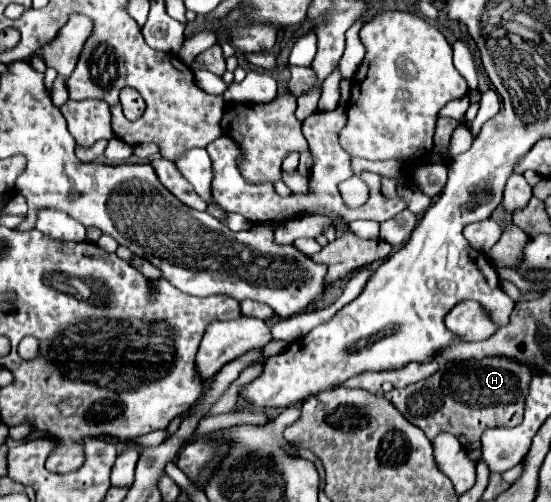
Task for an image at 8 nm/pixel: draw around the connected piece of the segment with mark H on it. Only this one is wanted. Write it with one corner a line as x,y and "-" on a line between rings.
481,358
465,362
447,362
433,376
409,384
401,390
391,390
385,398
415,426
419,426
431,440
437,432
463,434
471,440
473,450
479,450
481,432
495,426
517,426
523,418
525,392
529,388
531,372
507,358

